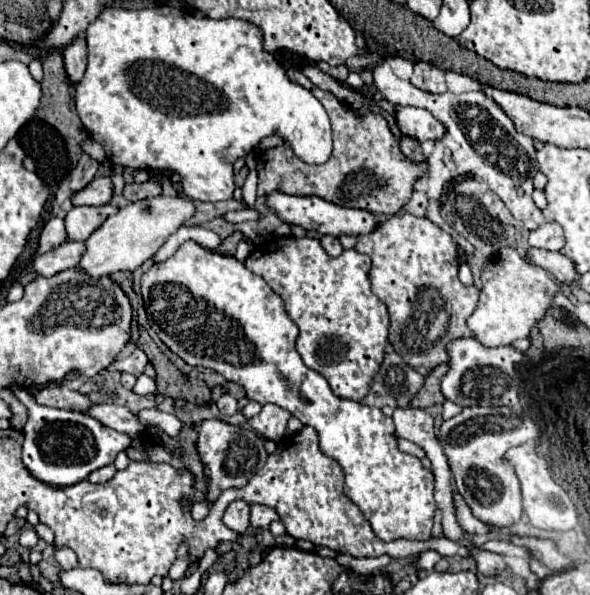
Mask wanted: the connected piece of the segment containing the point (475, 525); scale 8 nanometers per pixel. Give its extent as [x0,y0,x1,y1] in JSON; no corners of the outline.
[454,492,494,534]

